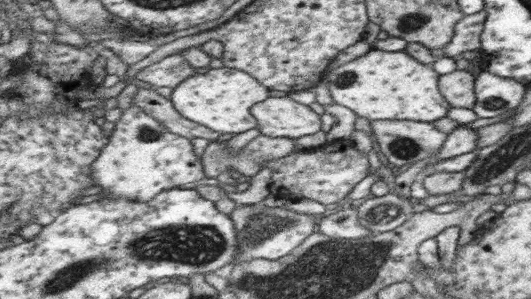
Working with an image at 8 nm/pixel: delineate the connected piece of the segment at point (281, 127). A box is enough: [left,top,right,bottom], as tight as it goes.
[253,97,319,140]

